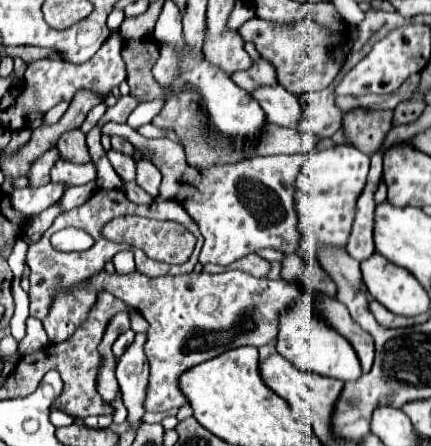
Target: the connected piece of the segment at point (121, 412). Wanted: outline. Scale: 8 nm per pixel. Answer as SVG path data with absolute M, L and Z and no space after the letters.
M119 393L119 397L117 397L117 399L115 399L111 405L115 409L115 413L113 415L113 423L123 423L127 417L127 410L123 404L121 393Z

